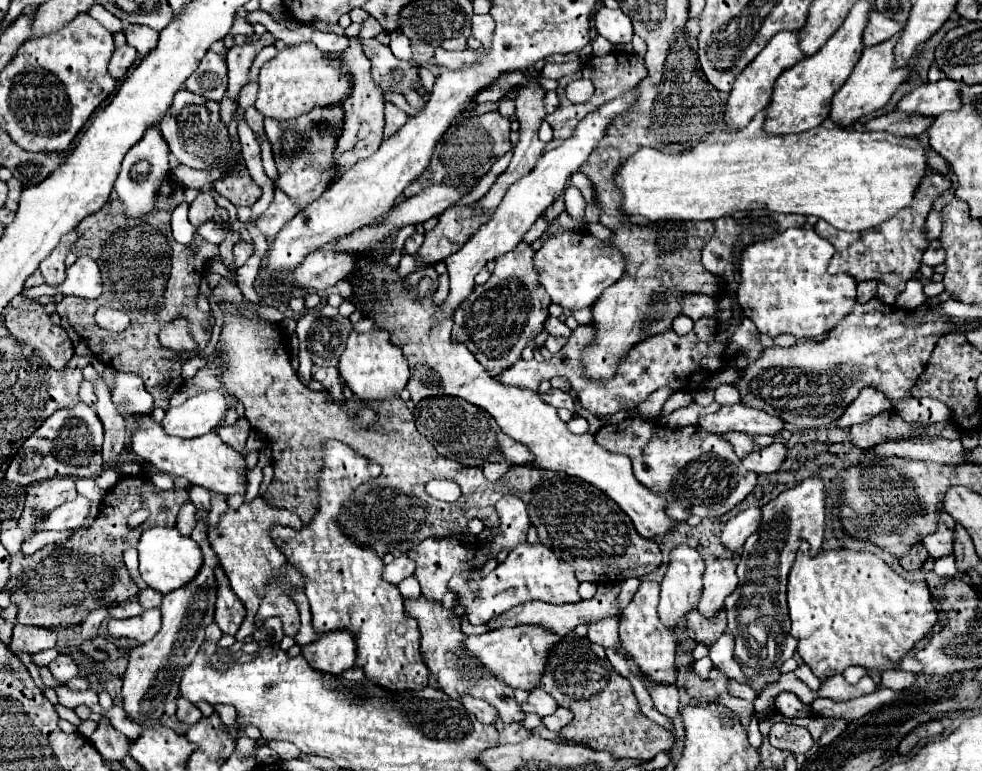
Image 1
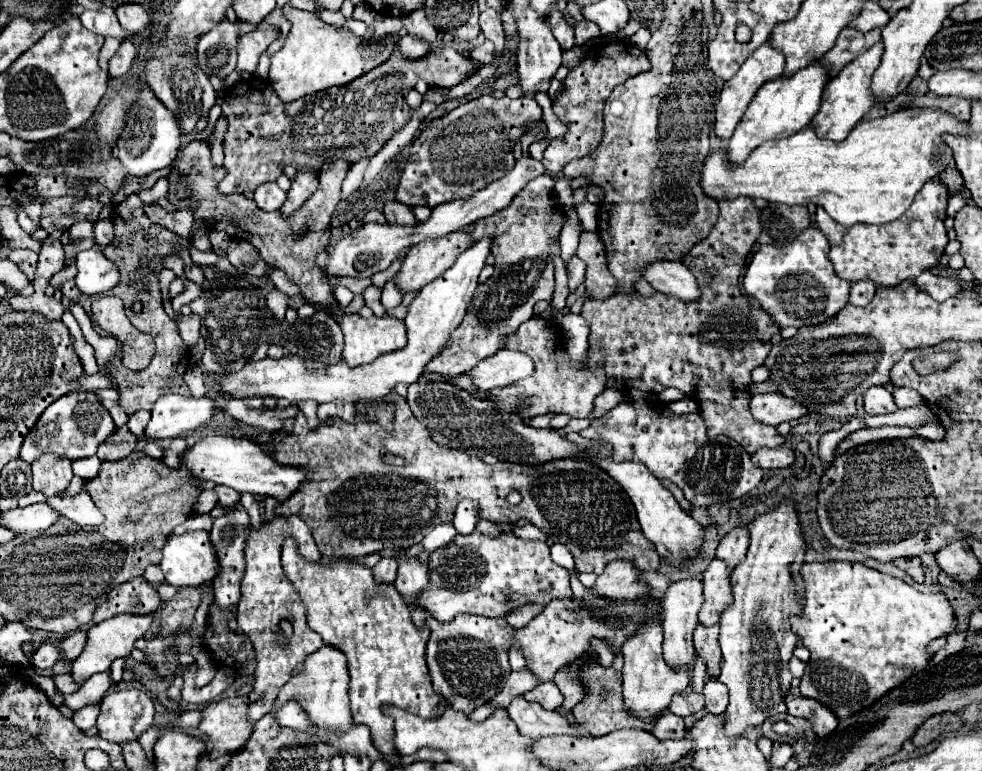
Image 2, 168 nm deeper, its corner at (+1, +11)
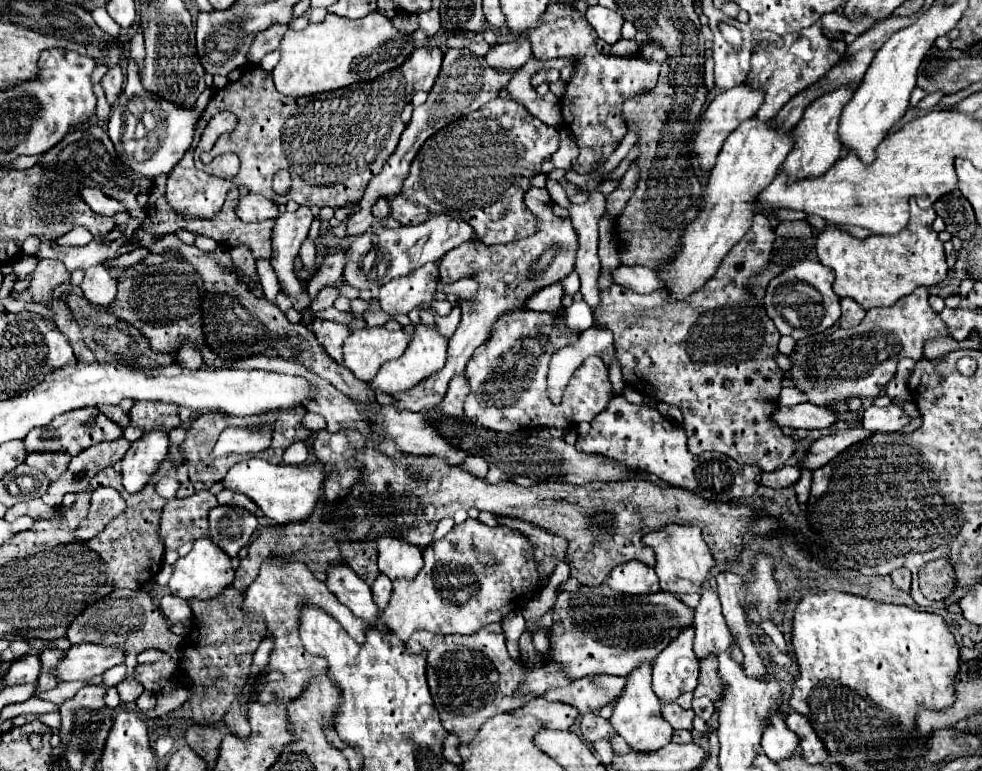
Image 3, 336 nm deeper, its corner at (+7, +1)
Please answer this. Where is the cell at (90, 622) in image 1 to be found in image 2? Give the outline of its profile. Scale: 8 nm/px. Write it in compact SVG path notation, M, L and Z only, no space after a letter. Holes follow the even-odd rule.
M78 629L78 631L70 633L66 639L62 639L60 651L64 651L64 659L66 661L74 661L82 653L84 645L86 645L86 631Z

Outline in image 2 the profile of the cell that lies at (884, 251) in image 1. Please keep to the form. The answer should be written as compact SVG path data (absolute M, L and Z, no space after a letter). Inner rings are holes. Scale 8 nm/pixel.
M930 179L918 191L908 213L904 213L900 219L892 223L882 223L882 225L860 223L846 229L840 223L836 223L822 207L818 207L816 225L830 241L828 257L842 279L846 281L872 279L876 285L894 287L904 279L918 277L924 269L930 269L938 263L948 243L944 227L946 203L948 203L948 189L942 185L940 179Z

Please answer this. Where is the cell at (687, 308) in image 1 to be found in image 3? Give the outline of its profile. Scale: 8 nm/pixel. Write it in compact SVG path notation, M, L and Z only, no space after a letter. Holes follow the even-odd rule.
M620 265L618 269L614 269L614 283L626 289L632 289L636 293L650 293L650 291L662 289L662 281L658 279L656 271L640 265L634 265L634 267Z

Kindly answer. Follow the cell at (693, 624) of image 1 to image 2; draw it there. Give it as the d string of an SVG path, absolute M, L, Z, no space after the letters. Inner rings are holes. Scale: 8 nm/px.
M698 623L696 631L694 631L694 649L696 649L696 655L700 655L700 657L706 659L708 673L712 677L718 677L718 673L720 673L720 661L722 661L718 635L720 635L720 625L706 627L706 625Z

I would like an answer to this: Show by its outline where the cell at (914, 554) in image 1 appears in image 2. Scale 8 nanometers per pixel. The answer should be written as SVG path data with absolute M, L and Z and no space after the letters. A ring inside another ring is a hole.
M898 557L894 559L894 565L900 567L902 571L906 571L916 583L924 583L924 573L922 573L922 567L920 567L920 559L918 557Z

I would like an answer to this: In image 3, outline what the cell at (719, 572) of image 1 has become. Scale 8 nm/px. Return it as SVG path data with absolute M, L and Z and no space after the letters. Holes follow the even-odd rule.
M704 589L702 601L696 607L696 637L694 637L694 653L698 659L714 653L716 657L728 651L732 645L730 629L726 627L720 601L716 591Z

